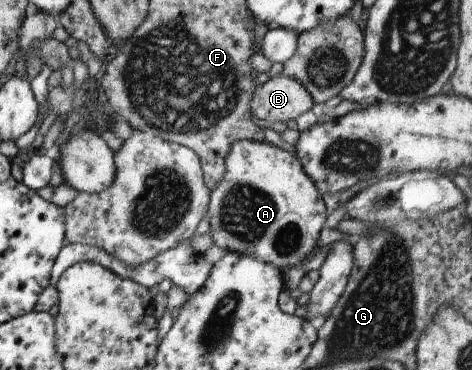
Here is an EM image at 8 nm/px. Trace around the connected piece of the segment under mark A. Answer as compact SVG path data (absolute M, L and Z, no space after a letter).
M239 140L230 145L224 157L222 179L210 190L206 211L212 245L229 252L247 254L285 272L301 263L317 245L319 231L325 225L324 201L297 158L265 141Z

